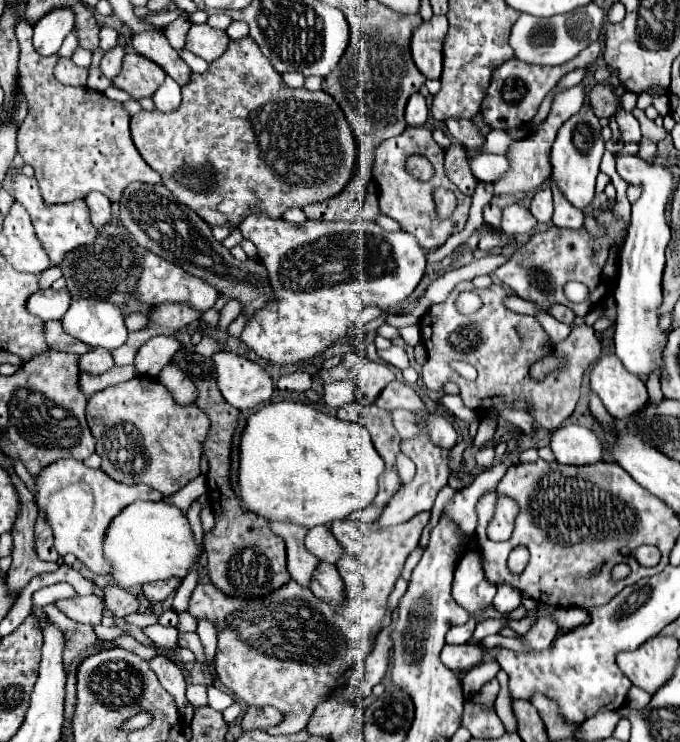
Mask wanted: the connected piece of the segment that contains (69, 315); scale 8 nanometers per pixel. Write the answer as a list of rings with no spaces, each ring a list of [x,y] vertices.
[[[77,299],[61,319],[65,331],[75,339],[103,349],[117,349],[127,341],[121,309],[109,301]]]

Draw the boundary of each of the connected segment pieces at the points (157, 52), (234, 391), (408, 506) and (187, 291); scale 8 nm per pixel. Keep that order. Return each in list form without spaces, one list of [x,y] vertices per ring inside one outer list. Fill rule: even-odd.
[[[137,33],[133,37],[133,47],[139,55],[147,57],[149,61],[157,63],[171,79],[175,79],[181,87],[189,83],[191,77],[191,69],[187,67],[187,63],[177,55],[177,51],[169,45],[165,35],[157,35],[157,33]]]
[[[227,351],[213,355],[217,365],[217,383],[223,397],[237,409],[253,409],[273,395],[273,381],[257,363]]]
[[[417,437],[417,439],[411,439],[411,441],[403,441],[401,443],[401,451],[417,465],[417,473],[415,473],[415,479],[409,485],[401,487],[393,495],[391,503],[383,509],[383,515],[379,517],[379,523],[385,525],[385,527],[409,521],[411,517],[415,517],[421,511],[431,511],[437,493],[447,485],[447,477],[451,473],[451,469],[449,469],[449,455],[451,455],[451,451],[433,445],[427,437]]]
[[[147,253],[145,261],[143,261],[143,271],[141,271],[141,277],[139,277],[139,285],[137,285],[137,295],[143,303],[149,303],[149,305],[159,305],[159,303],[165,303],[165,301],[179,301],[179,303],[187,301],[195,309],[207,311],[215,305],[215,301],[219,297],[219,291],[211,283],[205,283],[203,279],[199,279],[195,275],[189,275],[181,267],[175,267],[169,261],[161,259],[153,253]]]

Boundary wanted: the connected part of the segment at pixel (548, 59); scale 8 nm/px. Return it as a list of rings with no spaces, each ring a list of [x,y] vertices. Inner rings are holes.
[[[589,3],[585,7],[579,7],[571,13],[553,15],[549,19],[533,17],[533,15],[521,15],[517,23],[511,29],[509,45],[515,51],[515,57],[523,63],[537,63],[537,65],[561,65],[569,59],[573,59],[581,49],[585,49],[589,43],[597,41],[601,35],[601,27],[605,23],[605,13],[599,5]]]

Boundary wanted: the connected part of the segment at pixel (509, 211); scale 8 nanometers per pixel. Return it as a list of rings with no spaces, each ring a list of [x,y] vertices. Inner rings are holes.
[[[515,203],[503,209],[503,233],[505,235],[531,235],[535,231],[537,221],[533,219],[531,211],[523,205]]]

